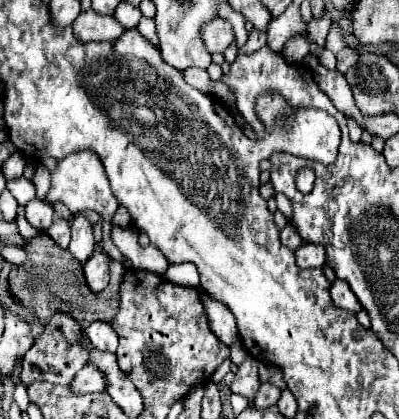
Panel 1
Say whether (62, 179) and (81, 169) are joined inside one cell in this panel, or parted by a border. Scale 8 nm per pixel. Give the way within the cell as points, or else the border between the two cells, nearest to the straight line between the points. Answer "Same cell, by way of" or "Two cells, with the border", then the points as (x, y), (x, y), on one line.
Same cell, by way of (71, 172)

